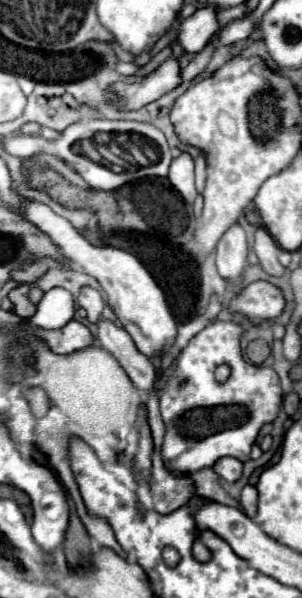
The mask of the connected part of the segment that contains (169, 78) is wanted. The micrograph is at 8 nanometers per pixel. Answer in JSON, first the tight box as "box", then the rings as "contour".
{"box":[110,57,182,109],"contour":[[[168,57],[156,71],[152,71],[142,83],[126,85],[116,83],[110,87],[120,97],[122,109],[140,109],[150,101],[160,99],[164,93],[176,89],[182,83],[180,61],[176,57]]]}

